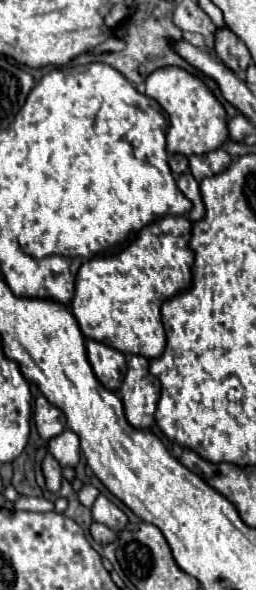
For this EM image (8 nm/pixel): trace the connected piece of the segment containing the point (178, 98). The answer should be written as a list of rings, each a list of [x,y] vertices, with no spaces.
[[[163,66],[151,72],[145,80],[147,96],[157,100],[169,114],[169,132],[167,132],[167,152],[177,152],[183,156],[191,154],[207,154],[217,150],[223,142],[229,140],[227,136],[227,112],[225,106],[215,98],[215,94],[207,88],[207,84],[175,66]]]

